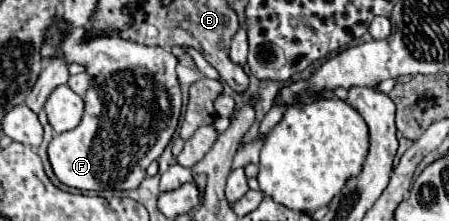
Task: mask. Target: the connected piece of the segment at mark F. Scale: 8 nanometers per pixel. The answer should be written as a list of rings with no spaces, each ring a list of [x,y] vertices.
[[[72,27],[62,39],[62,51],[66,53],[68,63],[82,63],[92,77],[92,87],[84,95],[84,117],[82,123],[66,133],[54,135],[48,145],[48,155],[56,177],[74,189],[82,191],[110,191],[110,189],[136,189],[146,177],[146,167],[156,161],[166,145],[170,143],[180,115],[182,93],[176,81],[176,63],[178,59],[162,47],[146,47],[120,37],[100,35],[86,39],[88,29]]]

